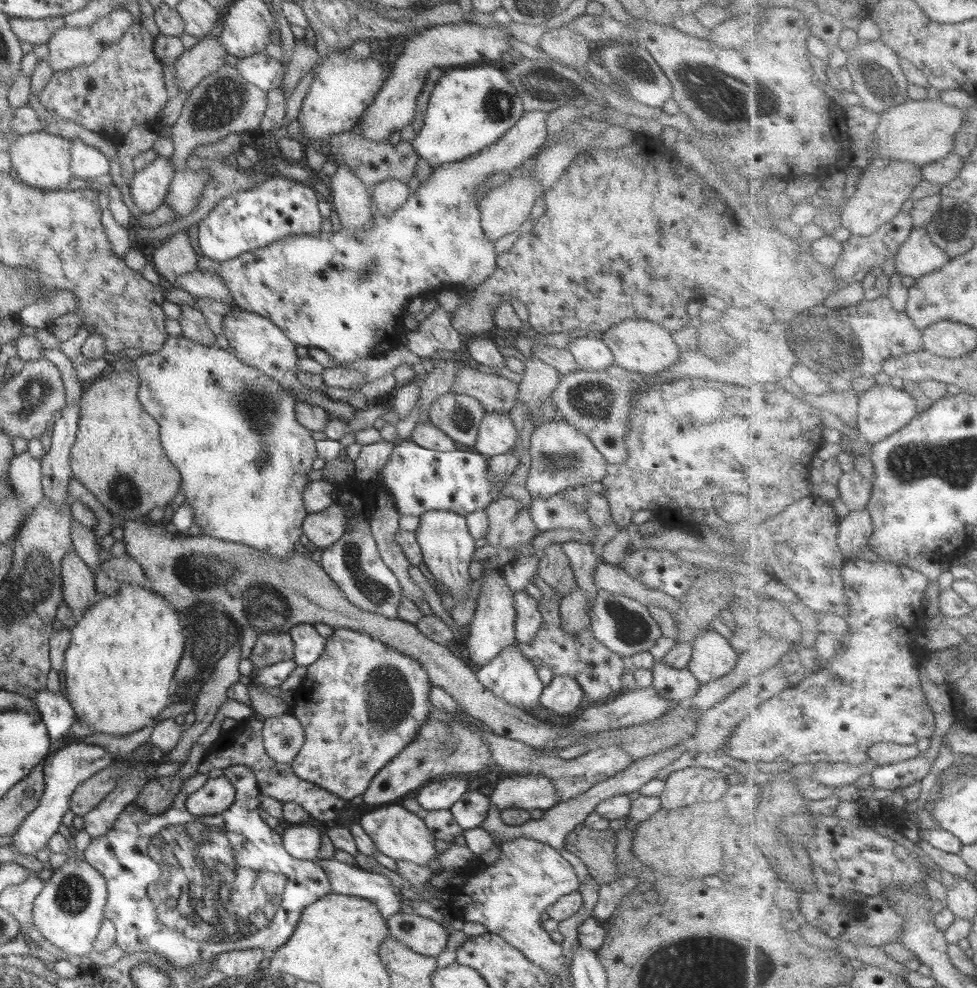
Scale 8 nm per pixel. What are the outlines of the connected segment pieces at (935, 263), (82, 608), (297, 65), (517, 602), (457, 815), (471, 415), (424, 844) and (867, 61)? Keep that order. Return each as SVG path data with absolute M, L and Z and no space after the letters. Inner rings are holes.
M915 229L897 255L897 270L916 279L944 269L954 259L924 230Z
M74 548L61 562L61 588L64 603L76 622L102 598L95 590L95 574L80 560Z
M305 37L295 39L293 55L285 67L283 82L280 86L280 88L288 94L287 97L289 97L294 88L298 86L300 79L304 78L308 72L313 70L319 57L315 45L310 45Z
M524 591L514 593L514 608L516 608L515 636L517 643L528 644L542 626L542 613L537 602Z
M468 790L449 808L449 811L465 831L480 827L490 806L488 796L476 790Z
M449 391L434 399L427 413L429 421L452 440L473 447L486 410L476 398Z
M391 803L375 807L371 812L364 814L359 823L374 841L377 850L395 861L404 860L422 867L429 867L430 861L436 856L435 838L424 819L408 811L404 805Z
M882 38L871 41L862 39L848 53L848 70L854 80L853 90L861 97L862 106L881 114L905 104L911 98L911 82L900 64L901 56Z

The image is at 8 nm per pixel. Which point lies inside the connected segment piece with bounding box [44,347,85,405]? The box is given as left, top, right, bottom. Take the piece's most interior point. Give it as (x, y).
(73, 386)

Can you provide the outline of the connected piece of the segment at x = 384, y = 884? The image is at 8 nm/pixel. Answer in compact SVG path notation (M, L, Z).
M318 858L317 862L328 877L331 892L371 900L376 903L385 919L402 911L402 902L400 901L402 896L386 876L366 872L360 867L344 864L335 858Z

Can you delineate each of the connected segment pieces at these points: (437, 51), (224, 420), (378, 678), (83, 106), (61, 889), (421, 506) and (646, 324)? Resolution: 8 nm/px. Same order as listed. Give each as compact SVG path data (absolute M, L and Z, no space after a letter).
M476 23L444 24L424 29L405 39L401 53L393 62L392 72L376 93L372 104L366 108L360 124L361 136L366 141L388 140L392 133L402 131L414 119L417 96L423 89L431 68L467 67L502 61L502 54L510 47L512 35Z
M169 336L160 350L153 353L146 353L136 360L124 358L110 358L107 371L113 372L133 372L140 379L138 390L138 400L144 406L144 410L154 416L154 420L160 424L160 440L164 446L168 460L179 470L181 474L181 490L184 494L185 503L194 509L195 523L202 527L203 534L225 540L226 542L235 542L251 546L256 550L268 553L274 558L289 558L295 552L296 542L302 536L303 520L309 513L306 510L304 501L302 500L302 491L310 482L307 474L312 470L312 462L317 458L318 453L315 447L315 440L307 428L304 428L296 420L295 404L297 403L294 394L288 389L282 389L273 379L266 376L263 372L244 364L236 358L235 353L229 349L223 349L218 346L208 347L202 344L196 344L182 336Z
M336 628L327 640L322 656L307 667L303 683L293 690L296 699L292 713L304 728L304 744L291 767L304 780L349 801L362 794L373 776L412 743L418 728L430 720L428 691L432 684L418 660L368 634Z
M134 23L118 42L109 44L100 51L92 64L53 73L48 84L37 94L37 97L48 111L58 117L72 120L104 137L109 137L114 132L126 135L136 126L157 129L160 124L158 120L160 113L166 107L171 95L169 88L164 85L163 63L156 58L153 44L154 37L146 31L146 28L142 27L141 23Z
M70 856L65 864L56 869L45 882L41 893L33 904L33 924L50 944L64 954L88 955L93 950L95 938L104 918L104 905L107 903L106 879L88 862Z
M404 440L393 448L389 461L377 475L383 478L382 486L393 498L401 515L420 516L426 511L452 511L466 516L476 510L485 510L492 501L504 496L502 491L507 479L493 479L488 461L489 458L478 451L433 451L411 440Z
M628 319L614 323L603 333L603 341L615 358L615 364L627 371L641 372L653 376L667 372L679 357L680 349L672 339L672 333L664 327L647 319Z

